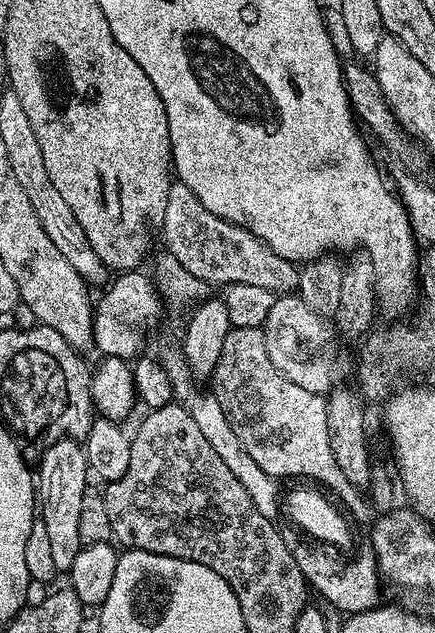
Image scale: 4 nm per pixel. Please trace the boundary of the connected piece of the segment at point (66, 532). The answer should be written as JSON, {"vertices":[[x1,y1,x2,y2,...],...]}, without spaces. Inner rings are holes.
{"vertices":[[57,441,40,454,41,466,35,469,35,505,39,510,39,520,49,536,55,567,67,571,75,563,82,543,79,539,79,510,83,507,85,481,91,477,91,470,84,448,78,442]]}

